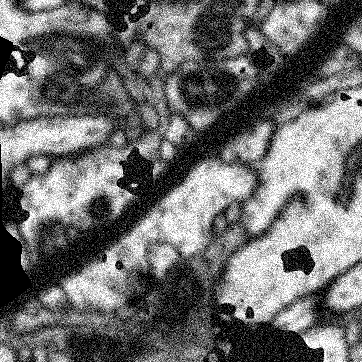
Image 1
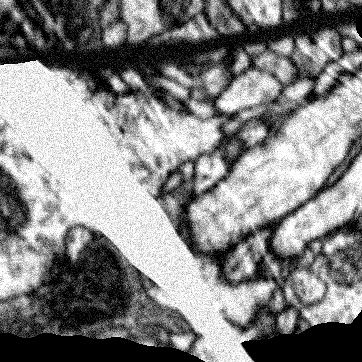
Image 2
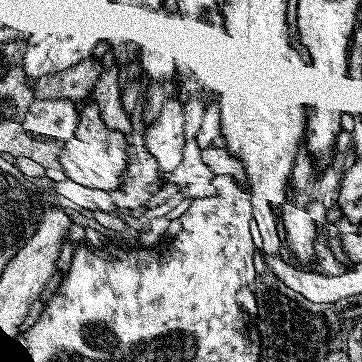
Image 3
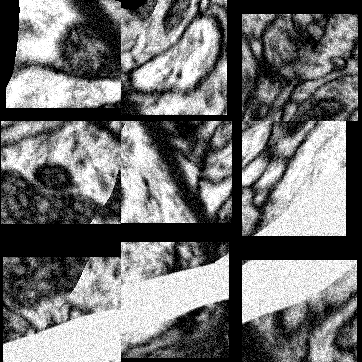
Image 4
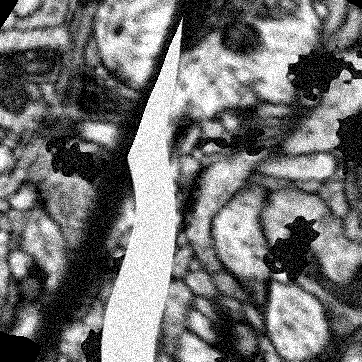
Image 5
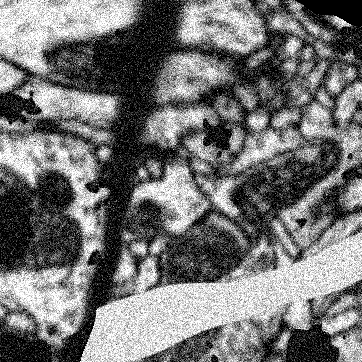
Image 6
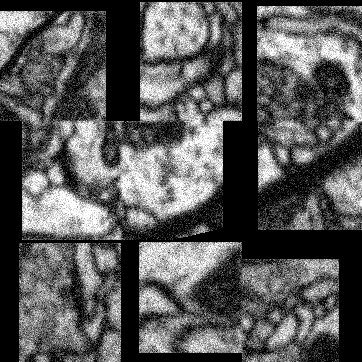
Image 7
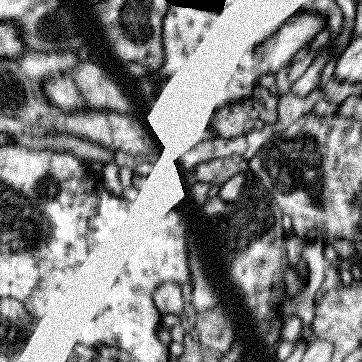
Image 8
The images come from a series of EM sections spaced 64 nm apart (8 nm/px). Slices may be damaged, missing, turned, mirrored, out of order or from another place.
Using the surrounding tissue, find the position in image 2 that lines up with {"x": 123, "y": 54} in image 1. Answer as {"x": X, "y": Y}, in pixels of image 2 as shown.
{"x": 90, "y": 28}

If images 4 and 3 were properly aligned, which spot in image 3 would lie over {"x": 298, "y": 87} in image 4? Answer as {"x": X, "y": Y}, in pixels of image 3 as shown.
{"x": 163, "y": 11}

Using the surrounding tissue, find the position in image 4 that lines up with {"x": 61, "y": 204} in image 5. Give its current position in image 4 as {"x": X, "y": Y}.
{"x": 295, "y": 353}

